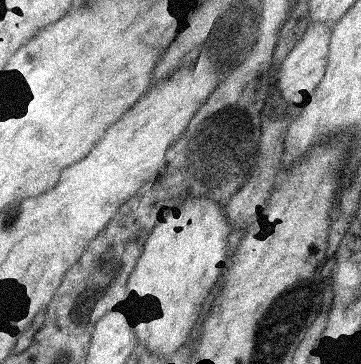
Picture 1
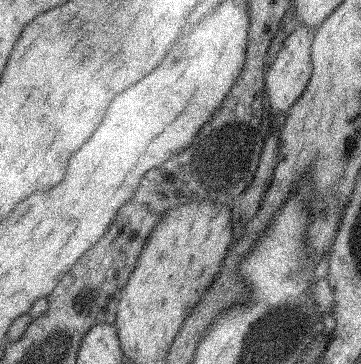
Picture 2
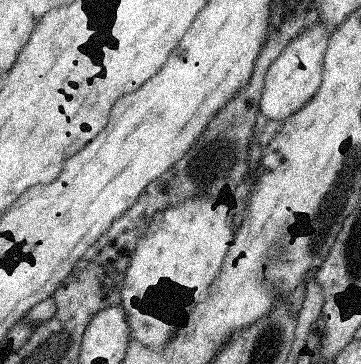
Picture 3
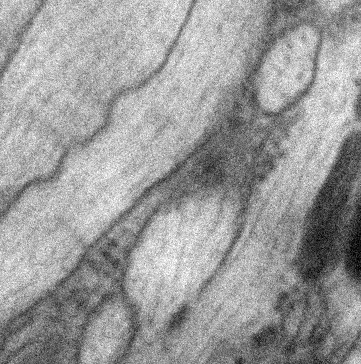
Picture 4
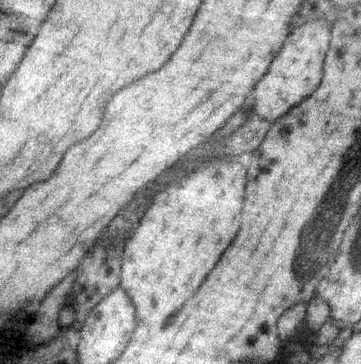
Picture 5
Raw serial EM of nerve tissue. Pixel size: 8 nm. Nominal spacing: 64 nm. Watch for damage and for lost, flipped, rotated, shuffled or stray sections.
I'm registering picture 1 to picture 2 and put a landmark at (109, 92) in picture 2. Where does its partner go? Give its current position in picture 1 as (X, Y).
(105, 112)

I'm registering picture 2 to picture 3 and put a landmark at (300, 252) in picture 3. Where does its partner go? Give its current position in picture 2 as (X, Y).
(303, 252)

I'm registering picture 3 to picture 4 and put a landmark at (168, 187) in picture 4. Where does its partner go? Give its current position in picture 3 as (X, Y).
(165, 186)

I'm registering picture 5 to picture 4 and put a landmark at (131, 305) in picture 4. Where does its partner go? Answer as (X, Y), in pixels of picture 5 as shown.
(128, 307)

